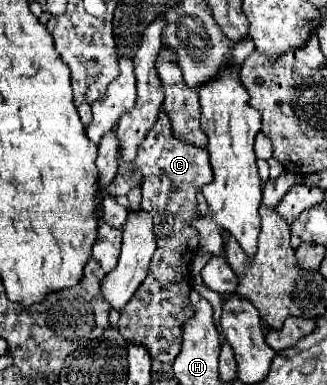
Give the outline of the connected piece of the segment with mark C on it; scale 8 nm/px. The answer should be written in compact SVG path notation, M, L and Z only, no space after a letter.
M160 112L154 128L148 132L146 140L138 148L134 166L142 172L142 208L158 210L154 212L154 234L156 252L150 262L150 274L134 294L134 300L126 304L120 312L120 334L134 344L144 344L152 358L162 362L172 362L182 344L180 326L190 316L192 306L188 302L190 292L190 262L198 252L198 232L188 224L198 216L196 194L198 190L212 182L212 168L204 148L186 144L172 132L170 118Z

